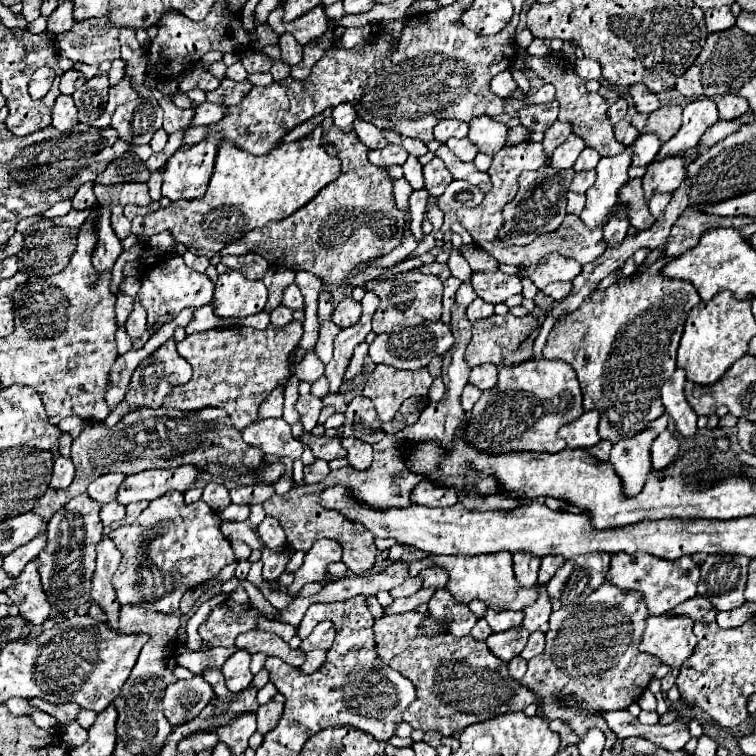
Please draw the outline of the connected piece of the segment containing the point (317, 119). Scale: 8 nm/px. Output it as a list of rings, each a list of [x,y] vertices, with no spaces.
[[[321,114],[321,116],[313,116],[309,122],[305,122],[305,124],[293,128],[293,132],[289,132],[289,136],[283,136],[283,142],[297,142],[297,140],[301,140],[301,138],[307,138],[307,136],[313,134],[313,130],[323,122],[323,118],[325,118],[323,114]]]

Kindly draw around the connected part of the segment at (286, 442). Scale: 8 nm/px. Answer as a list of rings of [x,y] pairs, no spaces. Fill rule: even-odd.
[[[283,418],[257,420],[241,430],[245,442],[261,446],[265,456],[275,456],[279,460],[299,460],[303,454],[301,442],[291,434],[291,426]]]

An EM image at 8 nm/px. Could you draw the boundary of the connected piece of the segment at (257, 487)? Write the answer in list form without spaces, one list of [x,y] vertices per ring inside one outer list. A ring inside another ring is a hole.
[[[249,484],[249,486],[233,486],[229,490],[231,502],[233,504],[263,504],[265,500],[269,500],[275,494],[271,484]]]

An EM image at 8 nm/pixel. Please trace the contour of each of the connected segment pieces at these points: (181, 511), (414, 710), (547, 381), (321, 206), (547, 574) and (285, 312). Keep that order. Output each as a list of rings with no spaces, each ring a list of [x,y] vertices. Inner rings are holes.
[[[167,492],[159,500],[149,502],[149,506],[141,512],[139,522],[113,530],[109,538],[115,542],[117,550],[123,554],[121,564],[113,576],[113,588],[121,606],[135,604],[145,610],[157,610],[167,614],[175,612],[179,608],[181,596],[189,588],[215,578],[225,564],[231,564],[235,560],[231,542],[221,534],[217,512],[213,512],[203,500],[185,504],[181,492]]]
[[[405,612],[405,614],[397,614],[397,616],[383,616],[383,618],[375,620],[375,626],[373,626],[377,654],[383,660],[383,664],[401,672],[417,688],[415,702],[403,712],[403,720],[409,722],[413,728],[421,728],[423,732],[437,730],[443,736],[457,736],[471,724],[485,722],[499,714],[517,712],[517,710],[523,710],[531,702],[535,702],[535,704],[539,702],[539,698],[533,696],[531,690],[527,690],[525,686],[521,686],[517,680],[513,680],[507,674],[507,664],[503,660],[499,660],[497,656],[493,656],[485,642],[475,640],[471,634],[463,636],[463,638],[455,638],[451,634],[427,636],[421,626],[421,622],[425,618],[427,618],[427,614],[421,614],[421,612]]]
[[[545,358],[527,360],[499,370],[499,384],[491,390],[483,390],[481,398],[475,402],[471,416],[465,422],[463,440],[475,450],[493,456],[519,450],[559,452],[565,450],[567,444],[557,438],[557,430],[581,414],[581,388],[571,364]]]
[[[333,126],[327,132],[327,142],[337,148],[341,176],[327,184],[327,188],[295,214],[241,236],[231,246],[227,244],[227,248],[219,250],[219,256],[257,252],[267,258],[271,266],[307,270],[321,278],[325,286],[345,286],[357,266],[365,266],[375,256],[389,254],[403,242],[405,228],[409,226],[409,212],[397,208],[393,198],[395,180],[388,176],[387,168],[369,162],[369,148],[355,136],[355,132],[341,132]]]
[[[545,556],[541,558],[541,568],[539,568],[539,584],[547,584],[547,580],[551,580],[551,576],[563,566],[563,558],[561,556]]]
[[[285,306],[275,308],[269,316],[271,316],[271,324],[273,324],[273,326],[285,326],[287,322],[293,320],[293,312],[291,312],[289,308],[285,308]]]

